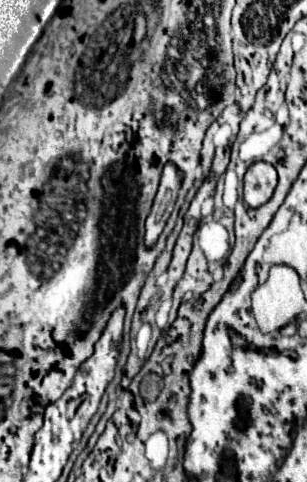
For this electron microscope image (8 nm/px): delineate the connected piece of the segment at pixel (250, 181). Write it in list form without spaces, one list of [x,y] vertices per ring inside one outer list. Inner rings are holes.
[[[254,163],[244,175],[244,201],[250,207],[264,205],[276,187],[276,169],[270,163]]]

